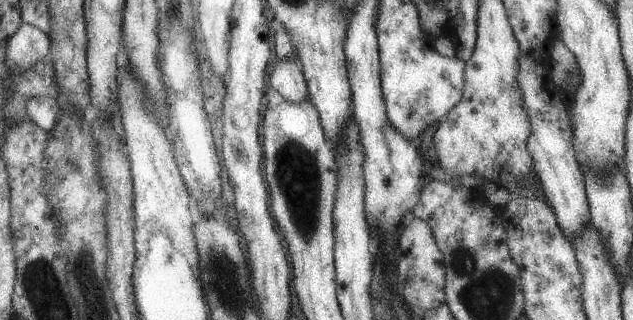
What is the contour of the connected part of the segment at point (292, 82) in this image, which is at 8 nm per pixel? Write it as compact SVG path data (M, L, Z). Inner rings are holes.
M276 60L268 75L268 85L288 102L300 103L309 99L305 79L297 61Z

